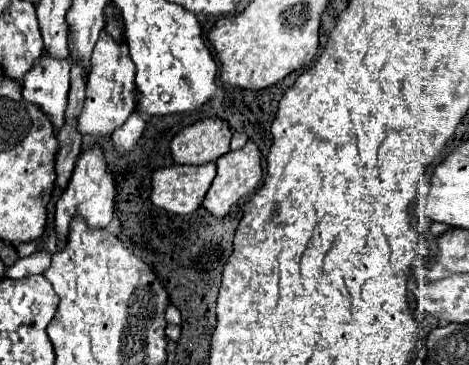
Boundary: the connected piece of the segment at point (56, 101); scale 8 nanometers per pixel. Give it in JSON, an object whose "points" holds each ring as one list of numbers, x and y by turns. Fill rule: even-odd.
{"points":[[44,53,36,65,26,73,22,97,34,103,54,127,54,133,64,125,64,113,70,89,70,65,68,59,58,61]]}

